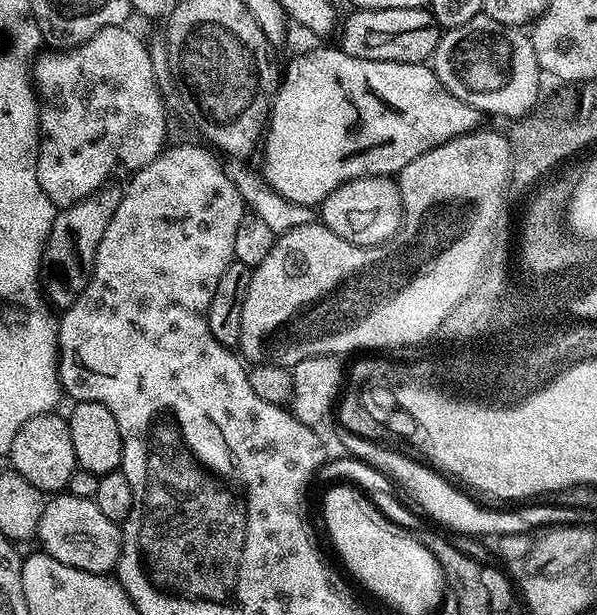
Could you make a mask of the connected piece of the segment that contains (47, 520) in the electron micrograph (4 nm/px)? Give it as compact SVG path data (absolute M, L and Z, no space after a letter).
M58 493L46 499L36 539L42 542L41 550L56 561L97 575L113 572L122 555L122 527L108 521L108 517L96 509L93 499L69 493Z

